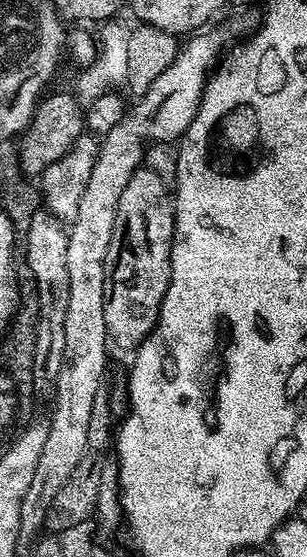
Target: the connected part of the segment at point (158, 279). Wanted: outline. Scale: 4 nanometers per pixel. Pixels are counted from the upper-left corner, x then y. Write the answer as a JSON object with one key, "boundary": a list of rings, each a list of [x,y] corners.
{"boundary":[[[140,167],[138,171],[133,175],[133,179],[129,179],[129,183],[125,187],[124,194],[121,195],[121,203],[117,207],[117,223],[113,227],[113,239],[109,243],[109,255],[107,256],[107,282],[105,283],[105,323],[107,324],[107,336],[109,338],[110,344],[112,346],[115,345],[119,349],[128,349],[128,351],[134,351],[138,349],[139,345],[142,344],[143,340],[149,336],[149,334],[155,332],[155,325],[159,321],[159,312],[161,311],[161,305],[163,300],[165,299],[165,291],[169,287],[169,283],[171,282],[171,243],[175,240],[175,202],[173,200],[172,190],[169,188],[167,190],[167,185],[163,182],[163,177],[159,173],[154,173],[153,170],[147,169],[148,167]]]}

